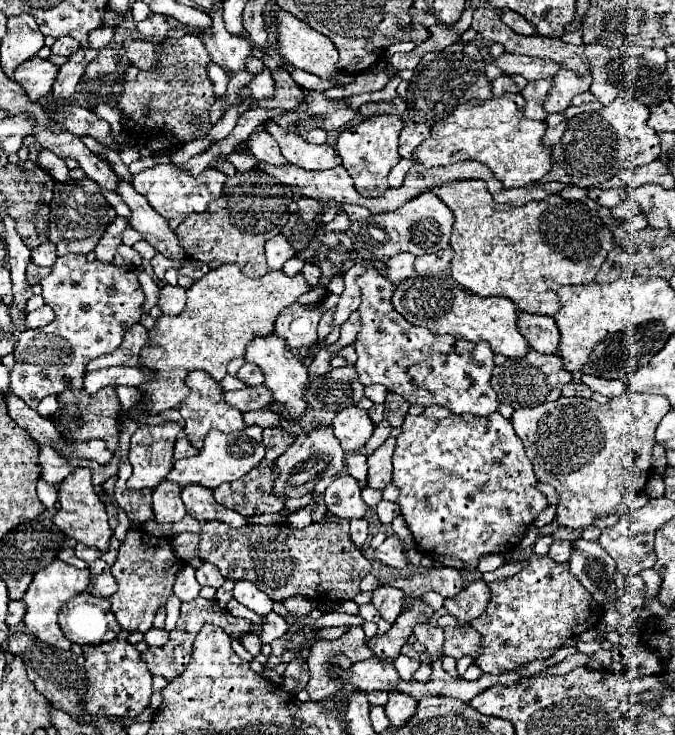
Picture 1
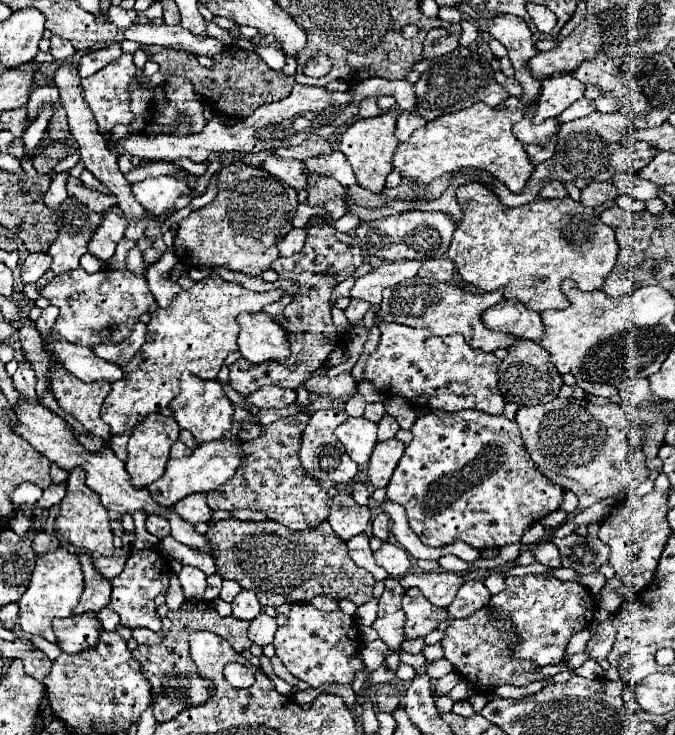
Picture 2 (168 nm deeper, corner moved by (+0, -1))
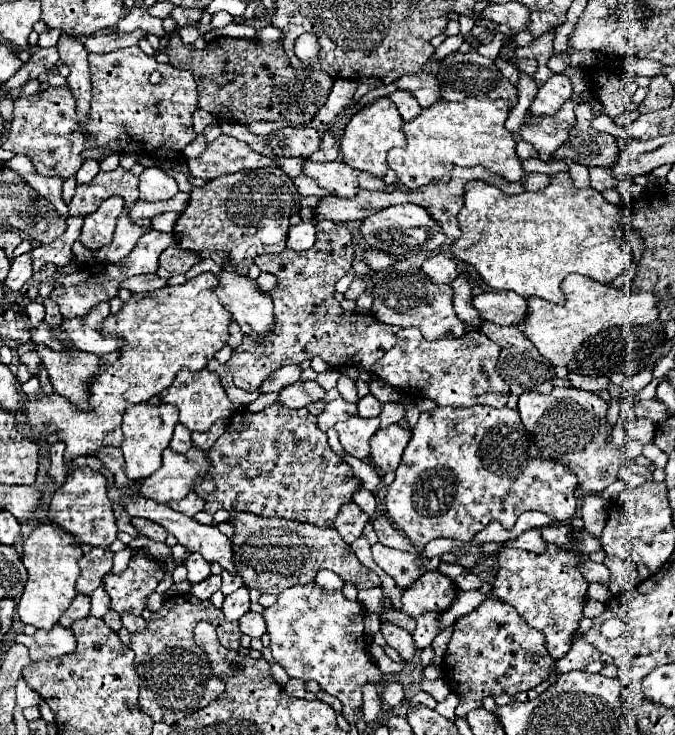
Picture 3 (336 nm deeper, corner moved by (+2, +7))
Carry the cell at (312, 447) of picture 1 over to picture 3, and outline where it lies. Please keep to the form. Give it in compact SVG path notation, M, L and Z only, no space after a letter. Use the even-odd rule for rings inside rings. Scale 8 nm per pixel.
M336 398L332 402L326 402L326 408L318 414L318 428L322 432L326 432L328 428L332 428L338 420L346 420L350 416L356 416L356 404L346 402L344 398Z

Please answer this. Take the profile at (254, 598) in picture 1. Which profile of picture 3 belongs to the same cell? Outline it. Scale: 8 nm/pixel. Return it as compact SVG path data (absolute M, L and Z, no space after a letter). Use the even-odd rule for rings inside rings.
M242 586L224 598L222 612L224 612L226 620L230 620L230 622L240 620L250 610L250 596L248 594L250 594L250 590L246 586Z

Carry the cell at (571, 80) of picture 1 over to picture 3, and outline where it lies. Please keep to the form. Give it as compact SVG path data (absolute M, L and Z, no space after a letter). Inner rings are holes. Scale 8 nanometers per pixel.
M554 74L546 84L540 86L530 106L530 114L552 116L560 108L560 104L564 104L568 98L572 98L570 78L566 74Z

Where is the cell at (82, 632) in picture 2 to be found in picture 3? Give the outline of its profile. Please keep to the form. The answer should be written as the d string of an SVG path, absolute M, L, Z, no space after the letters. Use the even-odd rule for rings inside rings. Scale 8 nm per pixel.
M54 624L48 634L46 634L46 630L36 630L34 636L18 634L16 642L28 646L32 662L70 654L76 648L76 638L74 638L72 628L64 628L62 624Z

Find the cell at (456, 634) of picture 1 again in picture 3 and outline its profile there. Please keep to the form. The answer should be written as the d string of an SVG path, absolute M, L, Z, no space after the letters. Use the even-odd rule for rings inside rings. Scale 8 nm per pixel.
M488 598L476 610L464 614L454 622L454 632L442 662L442 678L460 696L456 716L466 716L480 706L484 696L518 694L536 688L550 674L554 658L544 646L544 636L530 628L514 606Z

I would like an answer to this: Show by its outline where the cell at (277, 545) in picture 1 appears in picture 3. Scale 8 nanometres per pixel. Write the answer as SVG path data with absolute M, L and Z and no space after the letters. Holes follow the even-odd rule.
M238 512L228 520L234 528L232 552L236 574L244 580L246 588L256 588L262 594L282 594L282 590L314 582L318 570L332 570L344 582L354 584L358 590L380 586L376 572L362 566L352 552L352 548L340 538L336 528L320 528L314 524L304 524L286 518L256 516L250 512Z

